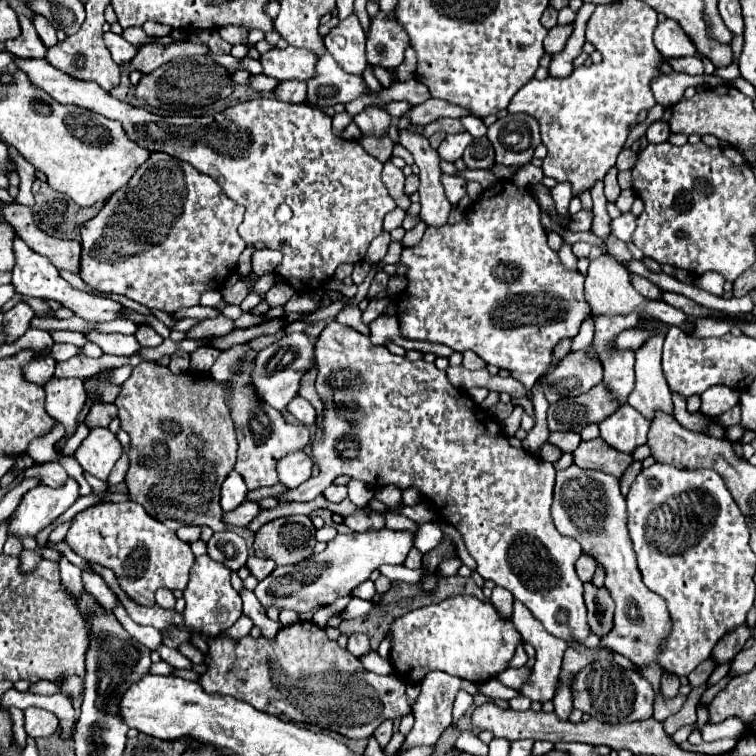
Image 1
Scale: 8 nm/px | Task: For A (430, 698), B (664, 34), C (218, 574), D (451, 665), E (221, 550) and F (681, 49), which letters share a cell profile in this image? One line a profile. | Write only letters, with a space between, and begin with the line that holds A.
A
B F
C
D
E

